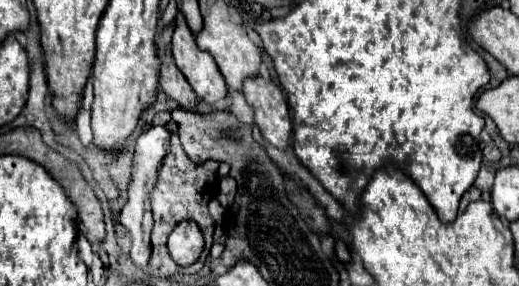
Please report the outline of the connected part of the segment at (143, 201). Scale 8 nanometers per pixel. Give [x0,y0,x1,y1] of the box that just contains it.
[120,125,168,269]

